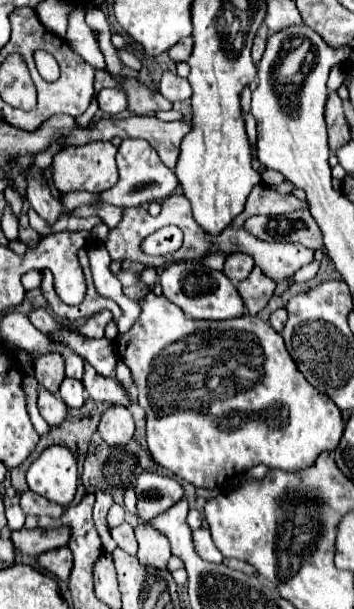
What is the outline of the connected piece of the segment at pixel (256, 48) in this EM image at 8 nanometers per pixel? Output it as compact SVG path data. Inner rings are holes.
M262 25L260 31L256 33L254 45L252 45L252 59L254 59L254 63L260 61L260 57L264 53L264 47L266 47L266 39L268 39L268 29L266 29L266 25Z

